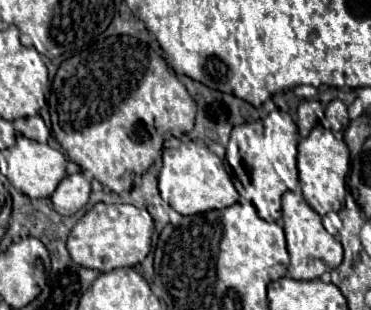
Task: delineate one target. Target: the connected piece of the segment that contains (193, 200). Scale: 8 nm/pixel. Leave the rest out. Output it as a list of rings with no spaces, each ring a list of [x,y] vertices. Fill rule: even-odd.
[[[185,142],[179,148],[167,148],[163,152],[163,166],[159,172],[159,192],[171,208],[179,214],[199,214],[209,210],[223,210],[239,200],[239,194],[221,162],[207,146]]]

